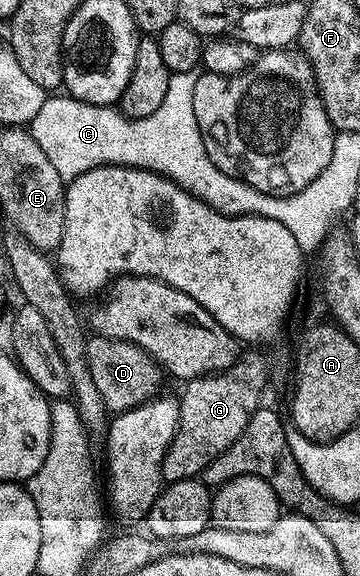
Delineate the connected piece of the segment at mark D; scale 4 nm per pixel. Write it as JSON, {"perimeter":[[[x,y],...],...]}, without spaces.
{"perimeter":[[[91,335],[87,339],[87,362],[89,375],[93,375],[93,383],[97,383],[97,391],[101,391],[104,410],[118,415],[136,409],[152,400],[160,392],[159,384],[165,378],[165,369],[154,357],[151,357],[140,345],[122,341],[116,337]]]}

